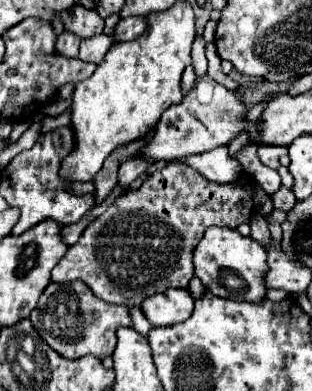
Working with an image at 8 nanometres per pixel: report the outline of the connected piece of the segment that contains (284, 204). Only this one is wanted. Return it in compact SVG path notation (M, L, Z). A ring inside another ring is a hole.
M282 186L276 194L272 194L272 202L274 202L274 208L290 212L294 208L294 204L296 204L296 198L294 198L292 190L288 190L288 188Z

